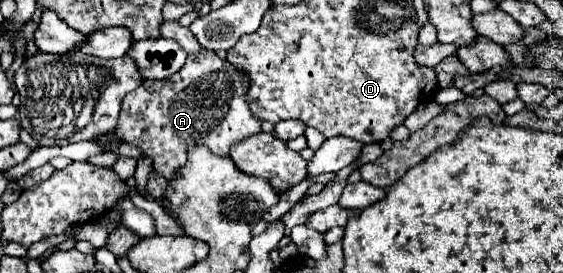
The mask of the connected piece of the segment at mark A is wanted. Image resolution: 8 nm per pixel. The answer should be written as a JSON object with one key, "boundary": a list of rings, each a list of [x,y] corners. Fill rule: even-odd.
{"boundary":[[[196,52],[190,54],[186,64],[180,72],[176,72],[170,78],[164,80],[150,80],[142,82],[134,92],[126,94],[120,120],[116,126],[116,136],[124,142],[136,144],[144,154],[148,154],[154,162],[154,170],[160,172],[168,182],[178,178],[180,168],[186,164],[186,154],[194,146],[208,146],[216,156],[230,156],[230,148],[236,142],[242,142],[254,134],[260,134],[260,120],[254,118],[246,104],[246,92],[248,92],[248,78],[240,70],[236,70],[230,62],[216,56],[216,52]]]}

